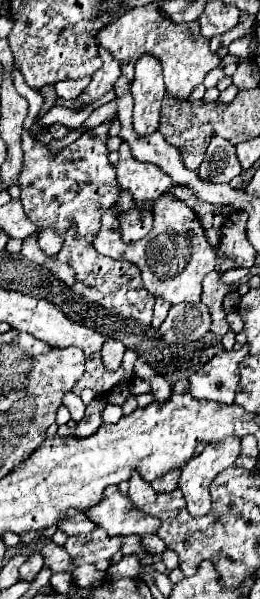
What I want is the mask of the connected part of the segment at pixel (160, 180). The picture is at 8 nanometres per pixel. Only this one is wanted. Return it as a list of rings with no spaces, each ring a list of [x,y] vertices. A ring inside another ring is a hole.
[[[126,142],[120,144],[120,160],[116,164],[118,184],[128,190],[136,202],[156,200],[162,192],[166,192],[172,180],[156,166],[148,162],[140,162],[132,156]]]

